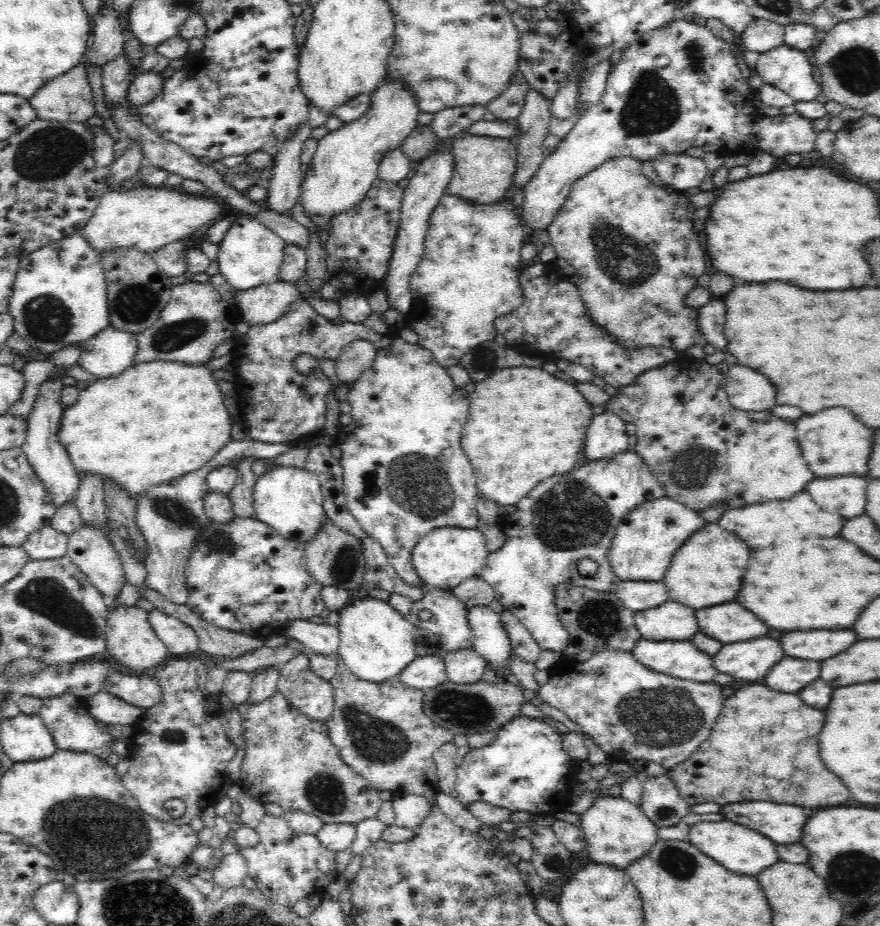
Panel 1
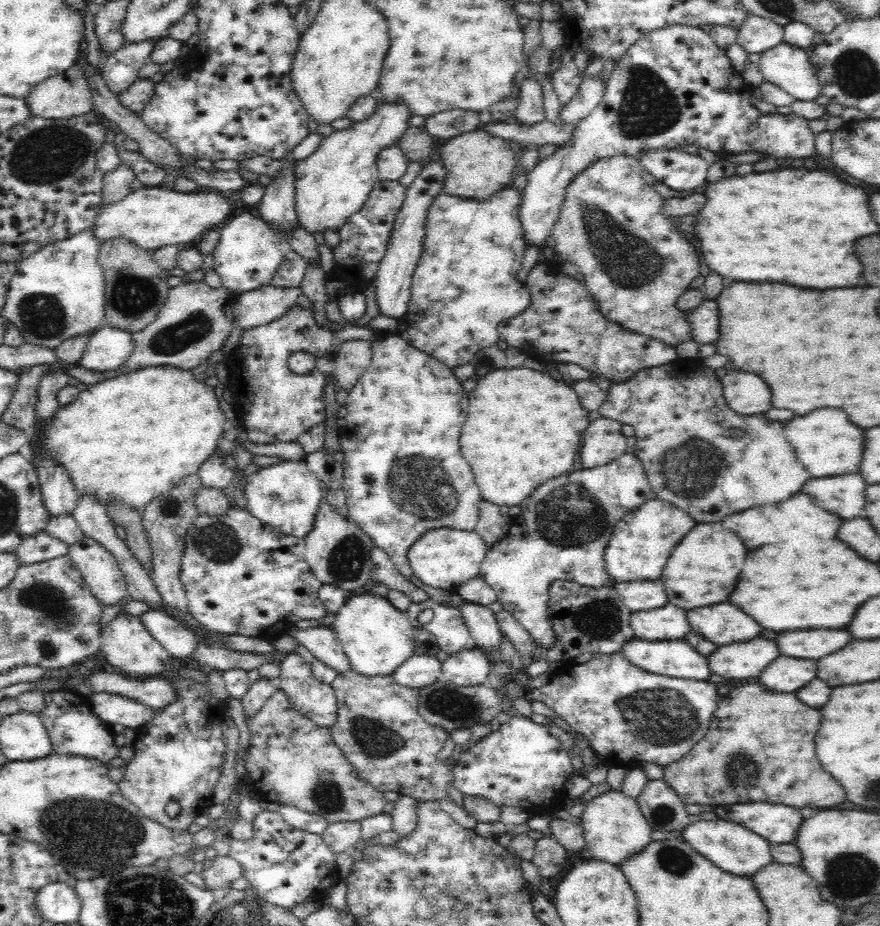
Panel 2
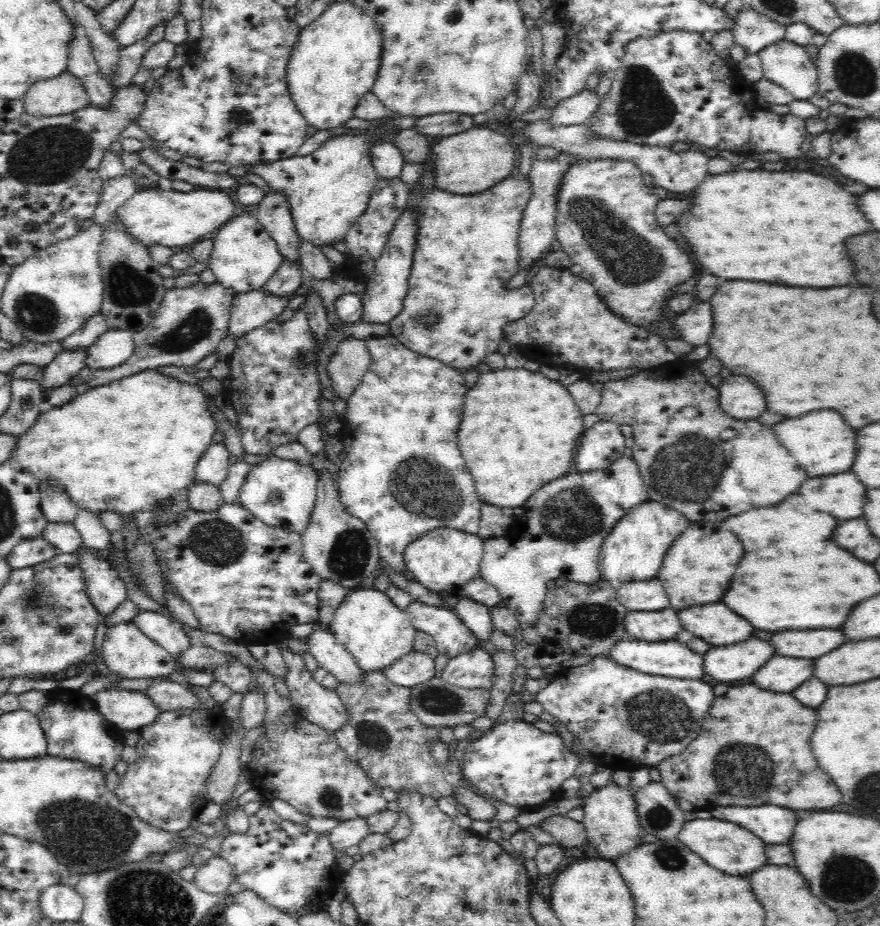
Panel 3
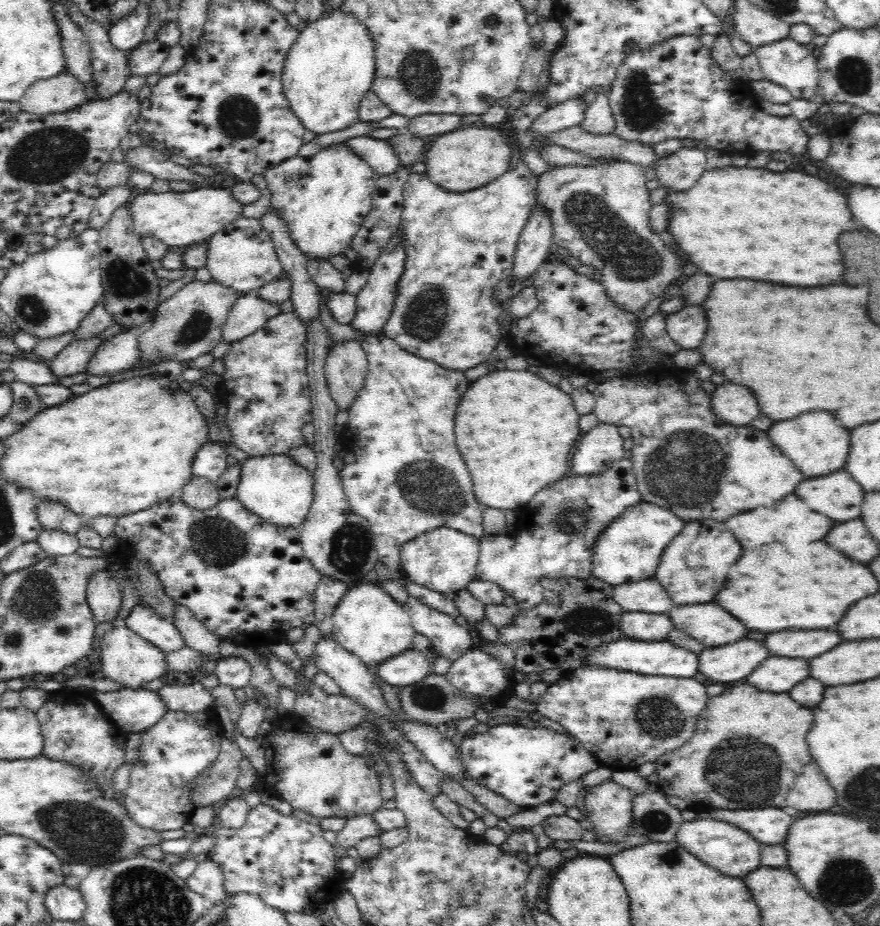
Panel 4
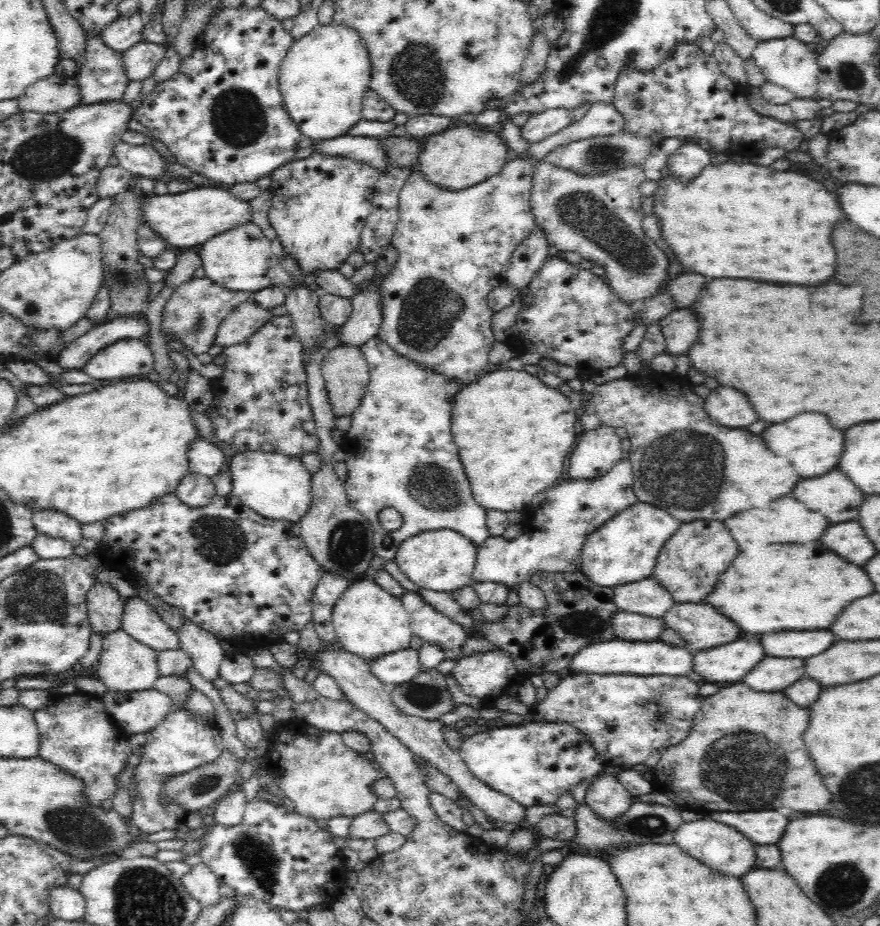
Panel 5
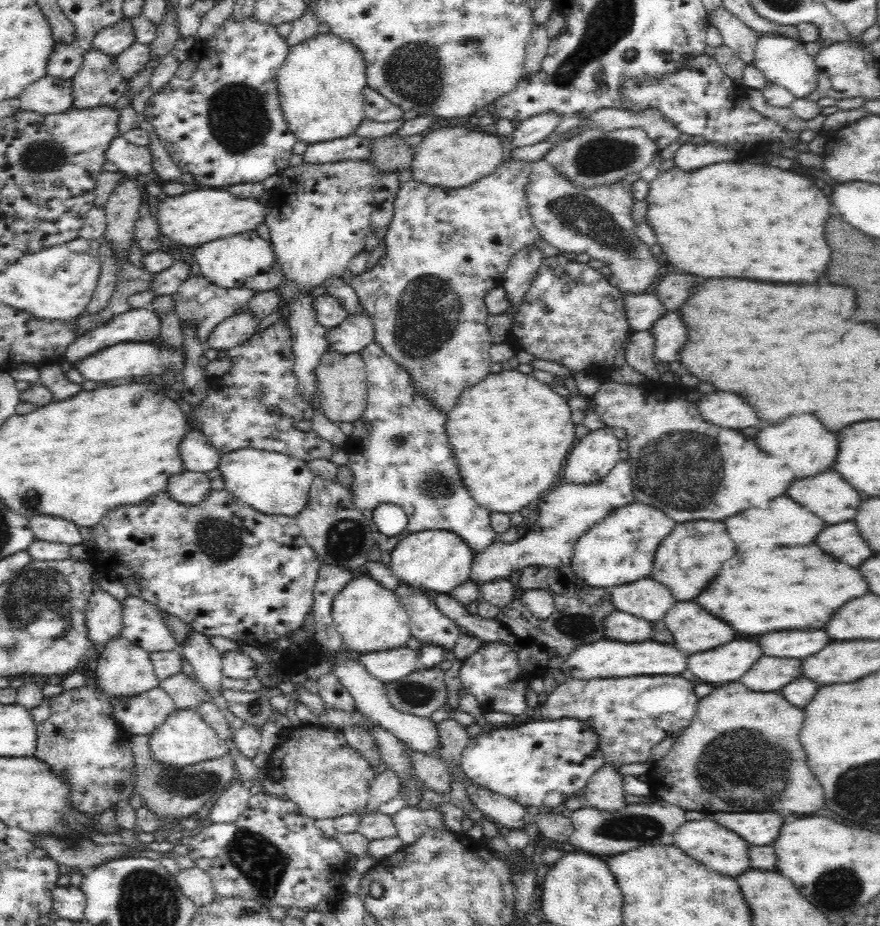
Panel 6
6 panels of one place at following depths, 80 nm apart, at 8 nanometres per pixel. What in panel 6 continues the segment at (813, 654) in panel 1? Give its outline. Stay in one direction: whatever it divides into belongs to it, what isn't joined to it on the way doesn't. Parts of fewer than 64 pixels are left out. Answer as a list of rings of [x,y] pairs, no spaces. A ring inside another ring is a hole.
[[[824,630],[812,632],[768,632],[760,636],[760,648],[766,656],[806,658],[822,650],[830,642]]]

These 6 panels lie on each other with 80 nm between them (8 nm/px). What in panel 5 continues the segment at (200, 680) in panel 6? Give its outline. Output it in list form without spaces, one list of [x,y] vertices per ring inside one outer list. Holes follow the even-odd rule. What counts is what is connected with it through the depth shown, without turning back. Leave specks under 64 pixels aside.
[[[186,620],[177,632],[177,637],[179,649],[189,655],[194,669],[204,680],[212,682],[219,678],[220,666],[226,653],[220,647],[217,636]]]

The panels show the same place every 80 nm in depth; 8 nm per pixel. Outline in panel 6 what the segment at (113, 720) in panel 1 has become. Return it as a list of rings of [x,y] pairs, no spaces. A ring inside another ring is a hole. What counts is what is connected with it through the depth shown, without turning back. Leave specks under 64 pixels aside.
[[[159,686],[125,699],[111,698],[115,719],[126,733],[150,736],[177,708]]]

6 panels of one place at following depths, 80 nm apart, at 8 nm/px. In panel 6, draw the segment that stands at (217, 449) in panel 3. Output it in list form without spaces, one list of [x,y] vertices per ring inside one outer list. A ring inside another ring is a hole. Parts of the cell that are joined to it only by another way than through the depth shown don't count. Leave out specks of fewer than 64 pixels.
[[[196,428],[186,430],[178,444],[178,452],[183,468],[192,472],[210,472],[218,466],[220,460],[220,452]]]

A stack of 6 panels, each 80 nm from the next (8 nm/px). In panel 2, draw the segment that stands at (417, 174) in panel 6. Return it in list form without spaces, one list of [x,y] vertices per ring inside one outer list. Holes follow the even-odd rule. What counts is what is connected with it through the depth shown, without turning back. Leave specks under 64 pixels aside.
[[[482,128],[448,139],[438,152],[445,172],[442,192],[452,196],[484,200],[486,196],[492,196],[498,191],[498,188],[510,185],[518,170],[518,147]]]

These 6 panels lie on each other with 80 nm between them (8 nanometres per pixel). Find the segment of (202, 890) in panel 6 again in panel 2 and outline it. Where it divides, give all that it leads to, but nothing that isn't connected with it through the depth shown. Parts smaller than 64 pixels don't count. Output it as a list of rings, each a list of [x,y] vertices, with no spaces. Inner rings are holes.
[[[216,855],[213,864],[208,869],[201,869],[200,879],[209,891],[225,889],[229,890],[230,884],[242,876],[240,863],[228,855]]]

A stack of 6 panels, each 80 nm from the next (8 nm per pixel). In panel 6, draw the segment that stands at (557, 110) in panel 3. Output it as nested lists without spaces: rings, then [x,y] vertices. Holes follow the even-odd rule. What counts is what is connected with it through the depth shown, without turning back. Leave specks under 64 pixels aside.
[[[542,114],[520,121],[510,134],[510,144],[514,147],[528,146],[544,141],[548,134],[556,128],[559,117],[552,114]]]

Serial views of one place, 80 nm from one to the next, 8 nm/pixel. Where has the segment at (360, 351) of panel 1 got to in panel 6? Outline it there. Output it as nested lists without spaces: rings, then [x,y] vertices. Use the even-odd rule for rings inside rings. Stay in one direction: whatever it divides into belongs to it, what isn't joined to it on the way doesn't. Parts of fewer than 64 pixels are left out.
[[[326,352],[315,373],[318,409],[332,422],[354,424],[365,413],[367,405],[366,371],[360,353],[342,355]]]

